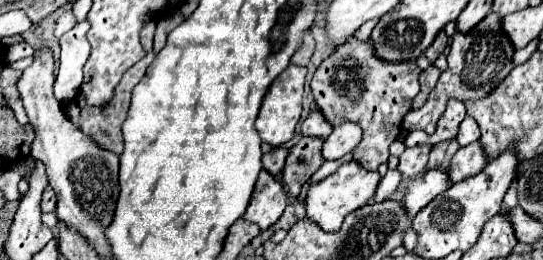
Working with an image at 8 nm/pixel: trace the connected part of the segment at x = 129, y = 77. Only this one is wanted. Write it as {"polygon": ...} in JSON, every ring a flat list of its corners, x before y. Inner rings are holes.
{"polygon":[[151,19,143,25,143,29,141,29,141,45,143,45,143,49,145,49,145,57,143,57,139,63,135,63,135,65,123,75,121,83,115,87,113,99,107,101,107,103,101,105,101,107,87,107,87,103,85,103,81,97,77,97,79,113,77,113,77,115,69,115,69,119,71,119,85,135,89,135,101,149,105,149,105,151,113,151,113,153,117,153,117,155,123,153,121,125,123,125,123,121,125,121,125,117,127,117,127,109,129,109,129,99,131,99,133,87,141,81,141,77,145,75,147,67,149,67,149,65,153,63,153,59,155,59,155,49,153,49,153,33,155,33,155,29,157,29,157,23,151,21]]}

